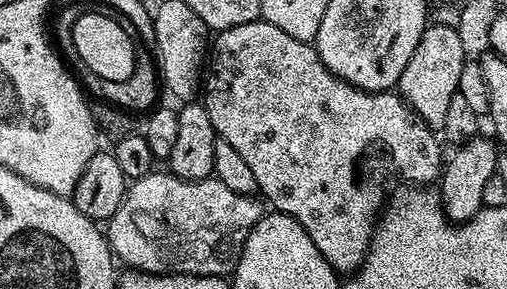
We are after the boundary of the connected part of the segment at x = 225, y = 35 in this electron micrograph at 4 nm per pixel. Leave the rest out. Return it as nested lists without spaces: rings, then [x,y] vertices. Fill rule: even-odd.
[[[266,21],[242,23],[236,27],[220,31],[214,36],[213,42],[209,47],[209,70],[205,75],[205,90],[202,92],[202,95],[201,102],[209,113],[209,121],[213,121],[213,129],[216,136],[229,141],[229,145],[233,145],[237,157],[241,157],[241,161],[245,161],[245,165],[249,165],[249,169],[259,186],[258,194],[268,204],[271,202],[270,206],[274,210],[286,215],[292,215],[301,225],[301,229],[305,229],[305,233],[309,233],[309,238],[313,240],[313,245],[317,245],[321,257],[325,257],[325,261],[329,261],[329,265],[337,273],[354,273],[359,270],[359,266],[363,264],[363,259],[366,257],[367,250],[371,244],[371,237],[375,230],[376,222],[385,207],[383,175],[381,172],[375,171],[374,165],[367,160],[371,155],[371,150],[376,147],[379,151],[391,151],[391,167],[403,178],[402,182],[407,185],[434,184],[438,180],[441,168],[445,163],[445,151],[439,148],[440,140],[437,138],[436,132],[421,122],[418,115],[404,103],[402,95],[394,90],[362,91],[353,85],[349,85],[345,80],[339,79],[323,64],[321,57],[315,52],[315,48],[311,43],[297,41],[293,37],[289,37],[289,33],[284,33],[282,29],[277,29],[277,25]]]

